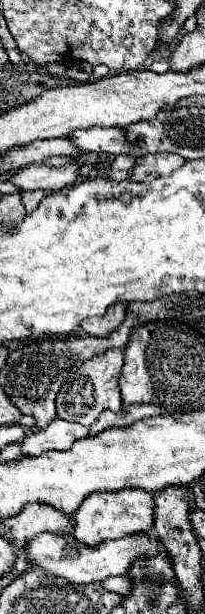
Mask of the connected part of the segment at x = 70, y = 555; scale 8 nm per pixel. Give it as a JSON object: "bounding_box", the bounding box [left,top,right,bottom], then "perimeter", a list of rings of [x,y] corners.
{"bounding_box":[27,533,159,583],"perimeter":[[[43,533],[27,545],[27,559],[31,561],[31,567],[41,567],[43,571],[65,577],[71,583],[93,583],[115,575],[127,575],[129,567],[137,559],[155,557],[157,553],[159,541],[149,533],[133,533],[115,541],[103,541],[99,547],[87,547],[75,541],[75,537],[51,537],[51,533]]]}

